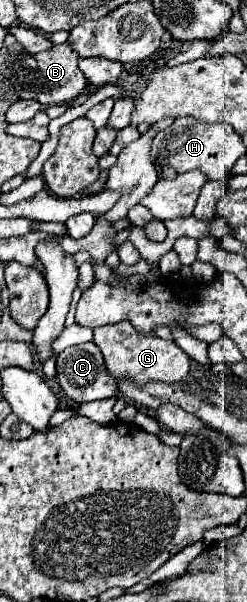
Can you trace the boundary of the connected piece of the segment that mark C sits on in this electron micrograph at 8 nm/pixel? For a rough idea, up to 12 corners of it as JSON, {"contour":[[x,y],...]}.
{"contour":[[95,343],[57,355],[57,381],[75,403],[117,395]]}

